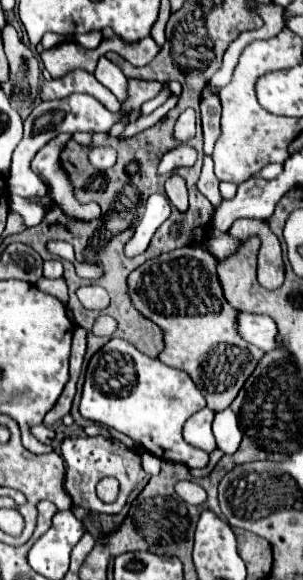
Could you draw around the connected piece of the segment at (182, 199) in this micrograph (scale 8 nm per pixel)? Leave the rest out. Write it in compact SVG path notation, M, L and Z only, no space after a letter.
M171 175L165 183L165 189L167 189L167 197L169 201L179 209L179 211L187 211L187 185L185 185L185 179L181 175Z

